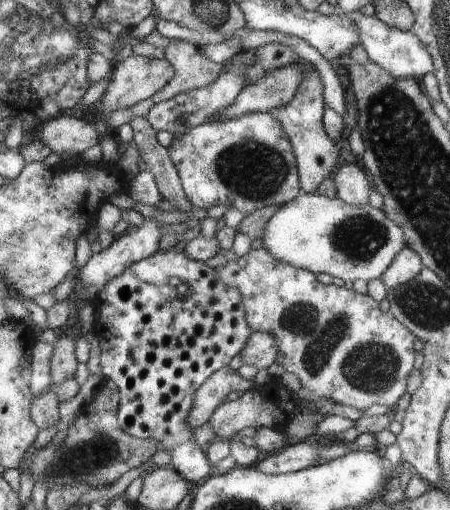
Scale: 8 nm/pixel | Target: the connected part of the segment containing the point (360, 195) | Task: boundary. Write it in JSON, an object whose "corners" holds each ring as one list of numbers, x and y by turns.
{"corners":[[343,162,333,178,337,188,337,198,345,201,347,205,369,205,371,183,361,165]]}

